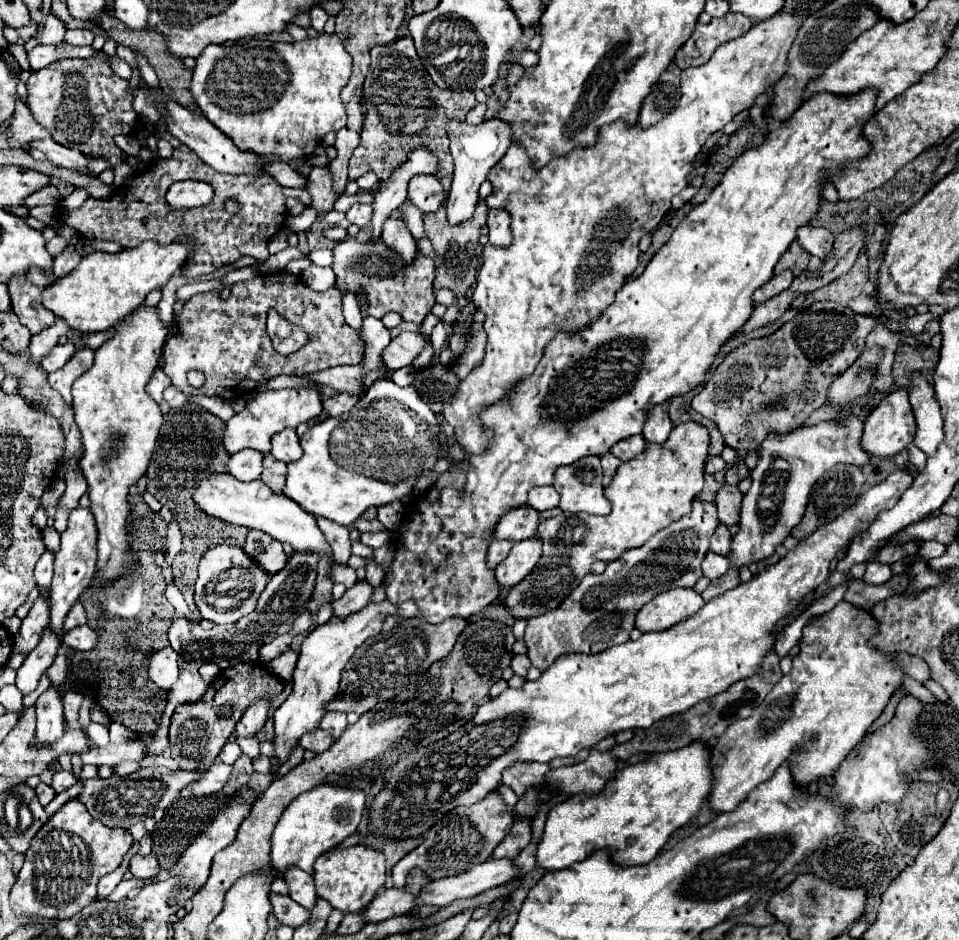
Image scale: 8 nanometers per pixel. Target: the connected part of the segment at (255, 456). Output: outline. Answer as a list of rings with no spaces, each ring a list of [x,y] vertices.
[[[244,449],[230,457],[230,461],[226,463],[226,473],[244,483],[256,481],[260,479],[260,473],[262,473],[262,459],[264,455],[260,451]]]

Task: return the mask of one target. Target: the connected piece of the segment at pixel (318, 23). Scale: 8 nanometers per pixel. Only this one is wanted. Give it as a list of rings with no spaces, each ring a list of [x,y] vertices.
[[[312,7],[310,9],[310,19],[312,19],[312,27],[316,29],[316,31],[322,31],[322,27],[324,27],[324,23],[326,23],[326,19],[328,19],[328,13],[322,9],[322,7]]]

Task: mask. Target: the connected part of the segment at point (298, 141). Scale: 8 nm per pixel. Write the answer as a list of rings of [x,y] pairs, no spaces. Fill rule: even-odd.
[[[320,33],[316,39],[304,39],[300,43],[292,43],[292,45],[278,45],[278,47],[264,47],[266,43],[260,41],[258,47],[244,47],[244,45],[208,45],[204,49],[204,53],[196,59],[196,67],[194,67],[194,75],[192,75],[192,83],[190,83],[190,93],[194,95],[196,105],[200,107],[200,111],[204,113],[204,117],[208,117],[208,121],[212,125],[216,125],[224,135],[228,135],[234,145],[240,151],[252,151],[258,157],[266,157],[266,155],[274,155],[280,161],[288,163],[290,159],[298,159],[298,157],[310,157],[314,153],[314,149],[320,145],[322,137],[330,131],[340,131],[346,125],[346,109],[342,105],[342,97],[340,91],[342,87],[348,83],[350,73],[352,73],[352,57],[348,55],[348,51],[344,49],[344,45],[340,43],[340,39],[336,35],[326,35]]]

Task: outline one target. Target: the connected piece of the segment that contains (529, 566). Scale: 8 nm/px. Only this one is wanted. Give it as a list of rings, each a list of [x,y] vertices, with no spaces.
[[[526,539],[526,541],[518,541],[510,555],[496,567],[496,581],[502,587],[514,587],[516,583],[520,583],[538,563],[538,559],[542,557],[542,543],[538,539]]]

